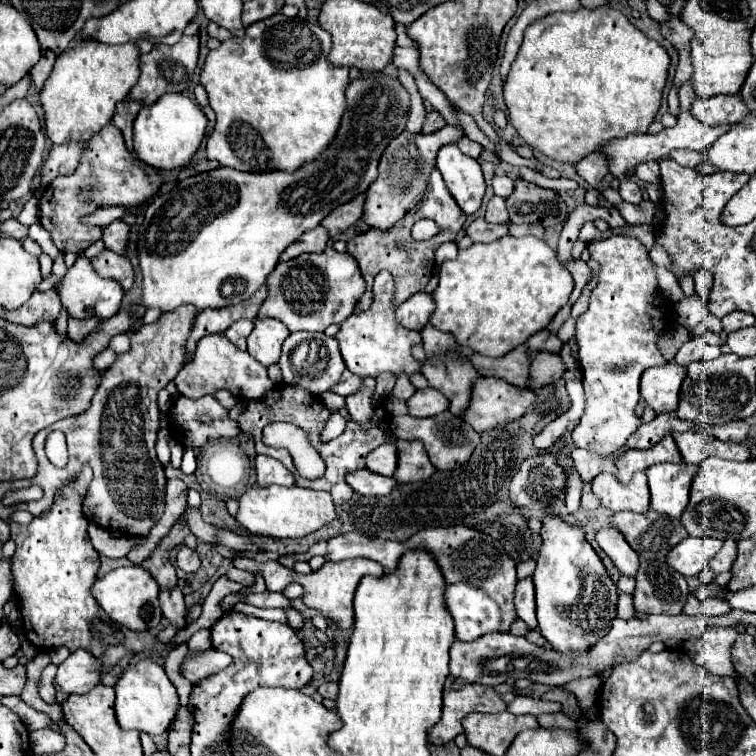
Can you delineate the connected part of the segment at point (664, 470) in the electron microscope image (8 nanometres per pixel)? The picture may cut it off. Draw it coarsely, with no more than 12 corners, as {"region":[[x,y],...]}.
{"region":[[659,463],[647,471],[651,509],[681,517],[695,465]]}

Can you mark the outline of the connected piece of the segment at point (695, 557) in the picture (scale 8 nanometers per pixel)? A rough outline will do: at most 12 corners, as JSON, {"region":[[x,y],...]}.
{"region":[[687,537],[667,563],[683,577],[709,565],[723,541]]}

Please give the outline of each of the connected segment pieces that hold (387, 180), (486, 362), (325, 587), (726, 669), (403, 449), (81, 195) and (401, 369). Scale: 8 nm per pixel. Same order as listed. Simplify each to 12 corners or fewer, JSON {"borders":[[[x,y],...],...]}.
{"borders":[[[403,131],[379,161],[363,221],[387,231],[427,189],[433,147],[465,131]],[[525,345],[499,359],[473,353],[483,377],[517,387],[529,381],[531,357]],[[371,559],[325,563],[299,575],[303,603],[339,629],[353,627],[361,577],[381,577]],[[707,629],[683,647],[697,665],[739,677],[731,663],[735,629]],[[397,439],[399,483],[425,481],[435,473],[421,441]],[[105,125],[85,143],[75,173],[39,201],[39,223],[61,253],[77,255],[103,227],[101,207],[139,205],[149,179],[121,131]],[[393,281],[383,301],[353,309],[335,339],[359,377],[411,375],[417,331],[397,325]]]}

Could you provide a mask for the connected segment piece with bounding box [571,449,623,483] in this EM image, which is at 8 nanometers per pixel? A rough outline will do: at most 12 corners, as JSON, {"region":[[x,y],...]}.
{"region":[[573,449],[575,469],[583,483],[597,473],[615,473],[615,459],[623,453],[611,453],[605,461],[589,451]]}

